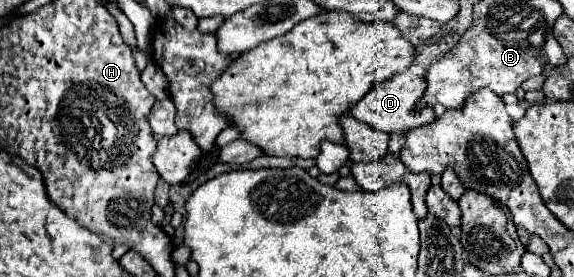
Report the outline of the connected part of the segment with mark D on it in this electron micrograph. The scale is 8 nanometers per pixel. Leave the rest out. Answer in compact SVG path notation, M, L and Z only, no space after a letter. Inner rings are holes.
M411 71L397 73L391 79L385 79L385 81L377 83L377 85L373 85L373 89L359 103L355 103L351 107L351 115L357 117L363 123L369 123L369 125L385 131L385 133L405 135L409 129L415 129L419 125L429 125L429 123L433 123L437 119L432 108L418 109L417 107L419 99L425 93L425 87L427 87L427 81L423 77L413 75Z

